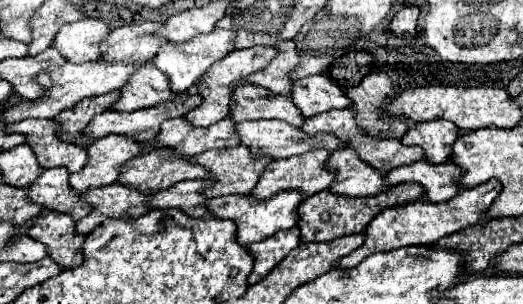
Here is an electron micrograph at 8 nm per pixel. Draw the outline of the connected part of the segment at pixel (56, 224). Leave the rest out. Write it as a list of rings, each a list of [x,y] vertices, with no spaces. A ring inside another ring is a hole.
[[[44,212],[34,218],[34,224],[26,230],[26,236],[46,244],[48,256],[62,268],[74,268],[82,264],[82,254],[76,254],[86,236],[74,232],[74,220],[68,214]]]

